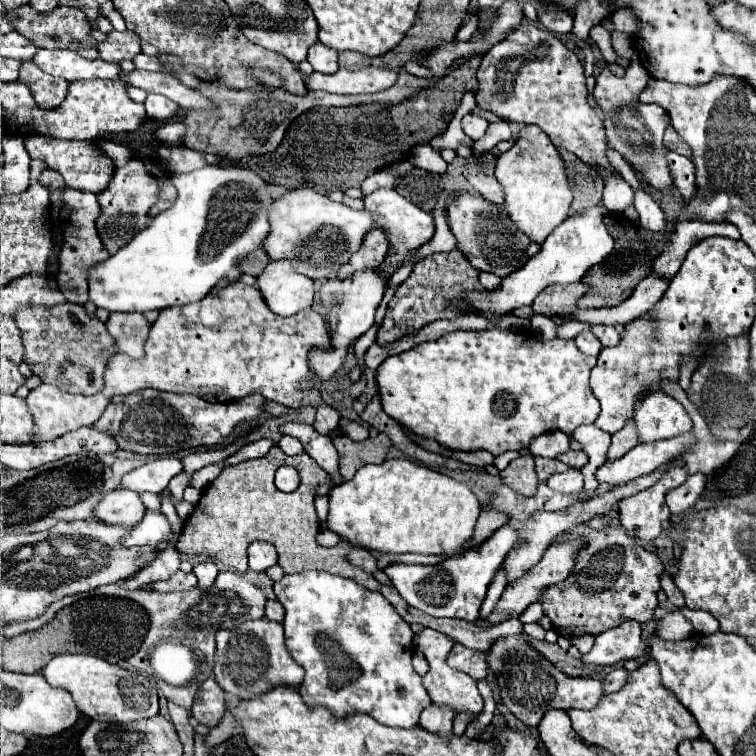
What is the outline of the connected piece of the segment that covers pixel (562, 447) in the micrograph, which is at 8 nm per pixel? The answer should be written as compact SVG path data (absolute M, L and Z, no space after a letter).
M548 431L540 437L534 437L530 443L530 453L540 457L558 457L560 453L566 453L570 449L568 435L562 431Z

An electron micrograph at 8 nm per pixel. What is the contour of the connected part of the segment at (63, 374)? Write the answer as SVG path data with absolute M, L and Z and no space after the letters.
M62 303L62 305L54 305L52 309L42 309L42 307L16 309L16 325L22 331L24 363L32 369L36 377L42 379L42 383L56 385L72 395L94 395L104 387L102 377L108 361L114 355L114 339L106 331L106 325L96 315L88 315L88 311L82 305Z

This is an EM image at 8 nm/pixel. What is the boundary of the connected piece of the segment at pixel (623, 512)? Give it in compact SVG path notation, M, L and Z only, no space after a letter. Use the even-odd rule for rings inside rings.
M672 467L660 477L656 485L636 493L634 497L622 499L618 503L620 523L628 535L642 541L654 541L660 535L662 525L670 519L670 509L664 501L664 495L670 489L680 487L686 477L688 473L684 467Z

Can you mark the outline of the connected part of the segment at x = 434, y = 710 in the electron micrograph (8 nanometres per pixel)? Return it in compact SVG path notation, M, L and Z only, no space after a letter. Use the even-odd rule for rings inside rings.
M428 705L428 709L420 715L420 725L432 733L446 737L452 731L452 709L444 709L444 705Z

